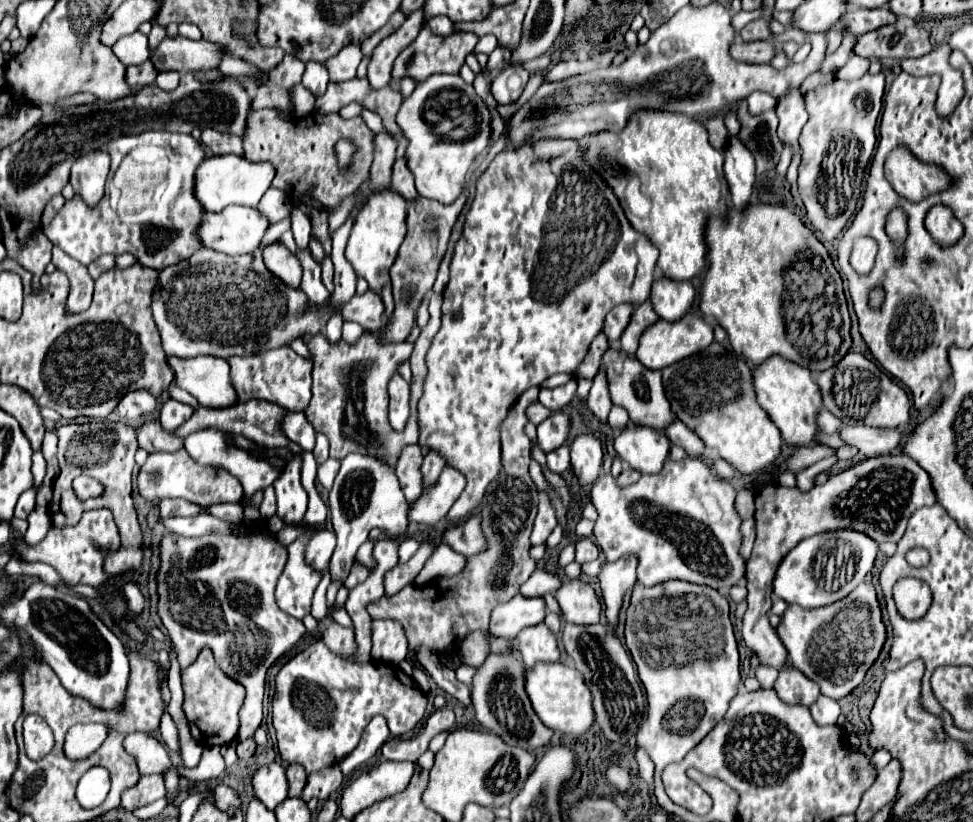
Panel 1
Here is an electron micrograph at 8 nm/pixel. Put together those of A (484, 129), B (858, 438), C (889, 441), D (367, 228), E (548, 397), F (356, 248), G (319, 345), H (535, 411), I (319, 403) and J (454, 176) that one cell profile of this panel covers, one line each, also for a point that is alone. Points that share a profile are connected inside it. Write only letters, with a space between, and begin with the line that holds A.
A J
B C
D F
E
G I
H

